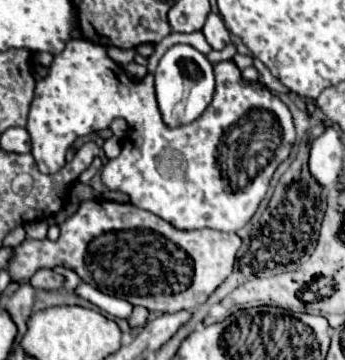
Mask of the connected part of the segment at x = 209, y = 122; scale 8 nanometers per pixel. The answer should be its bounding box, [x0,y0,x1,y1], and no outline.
[25,39,295,231]

